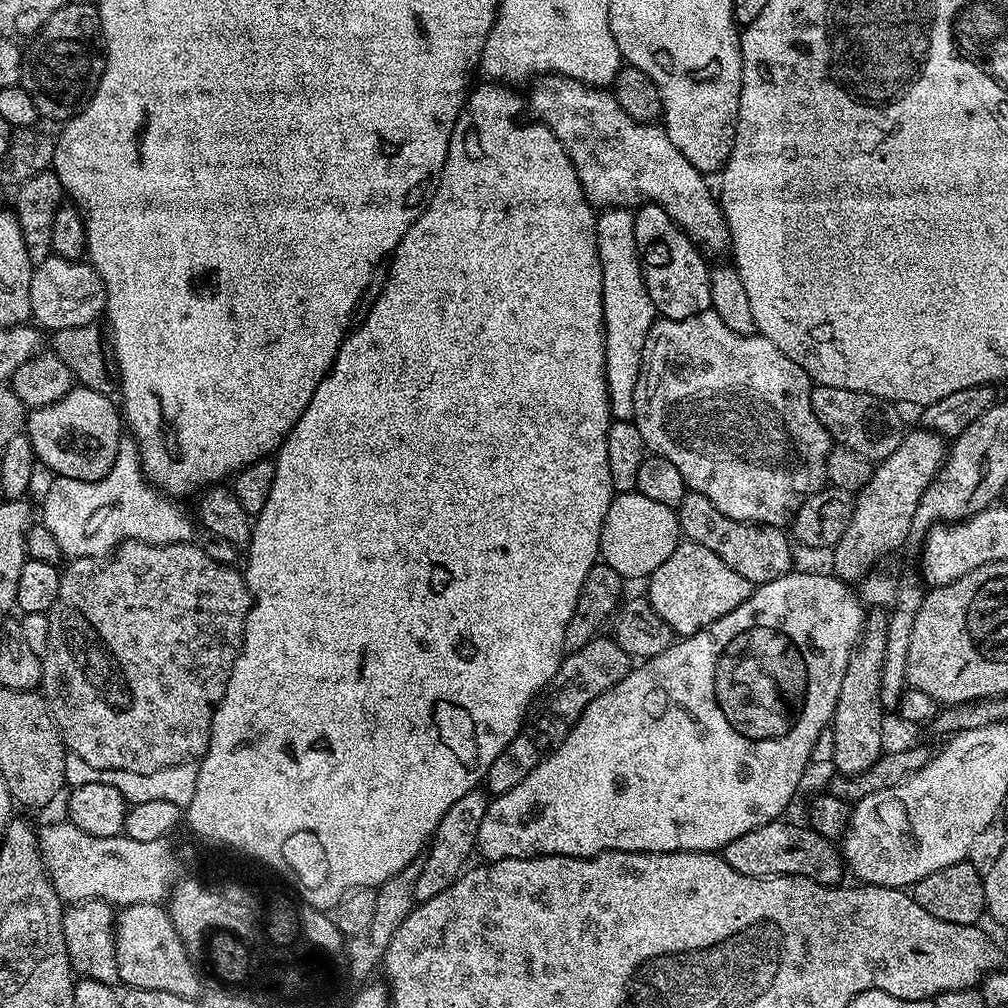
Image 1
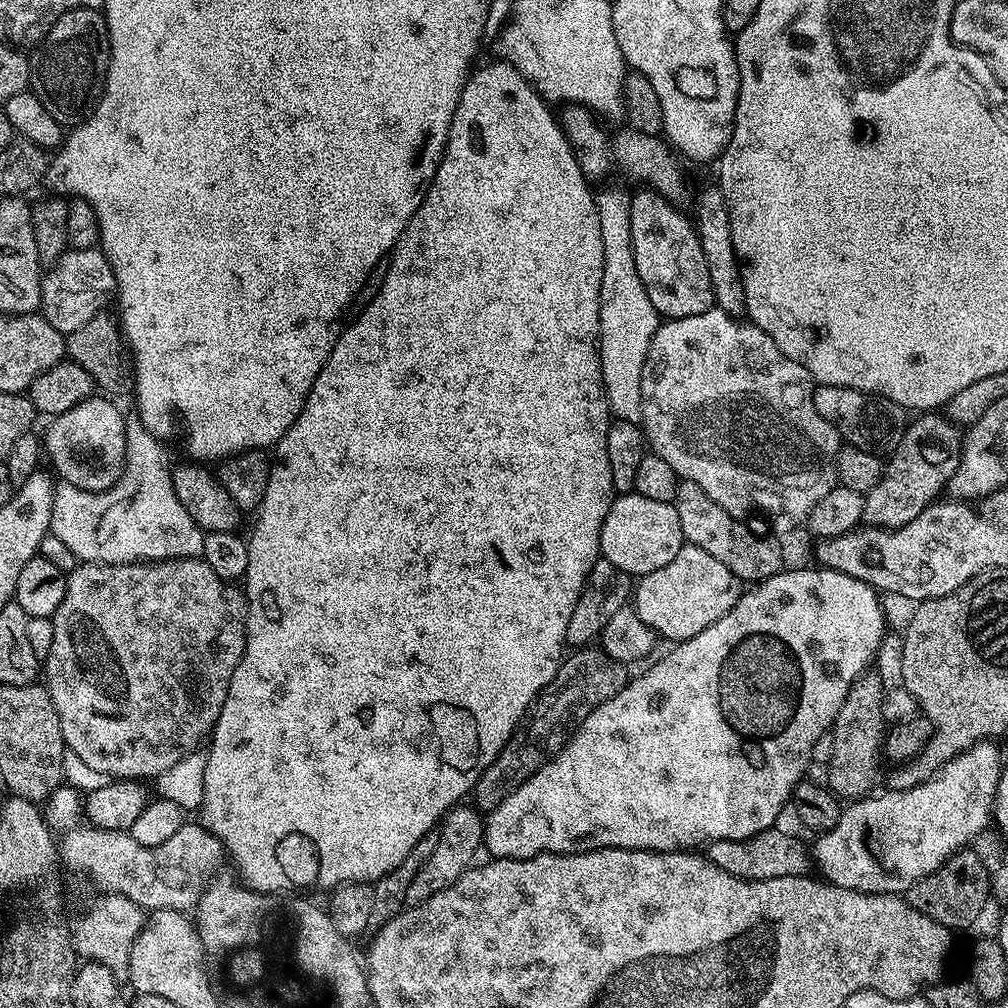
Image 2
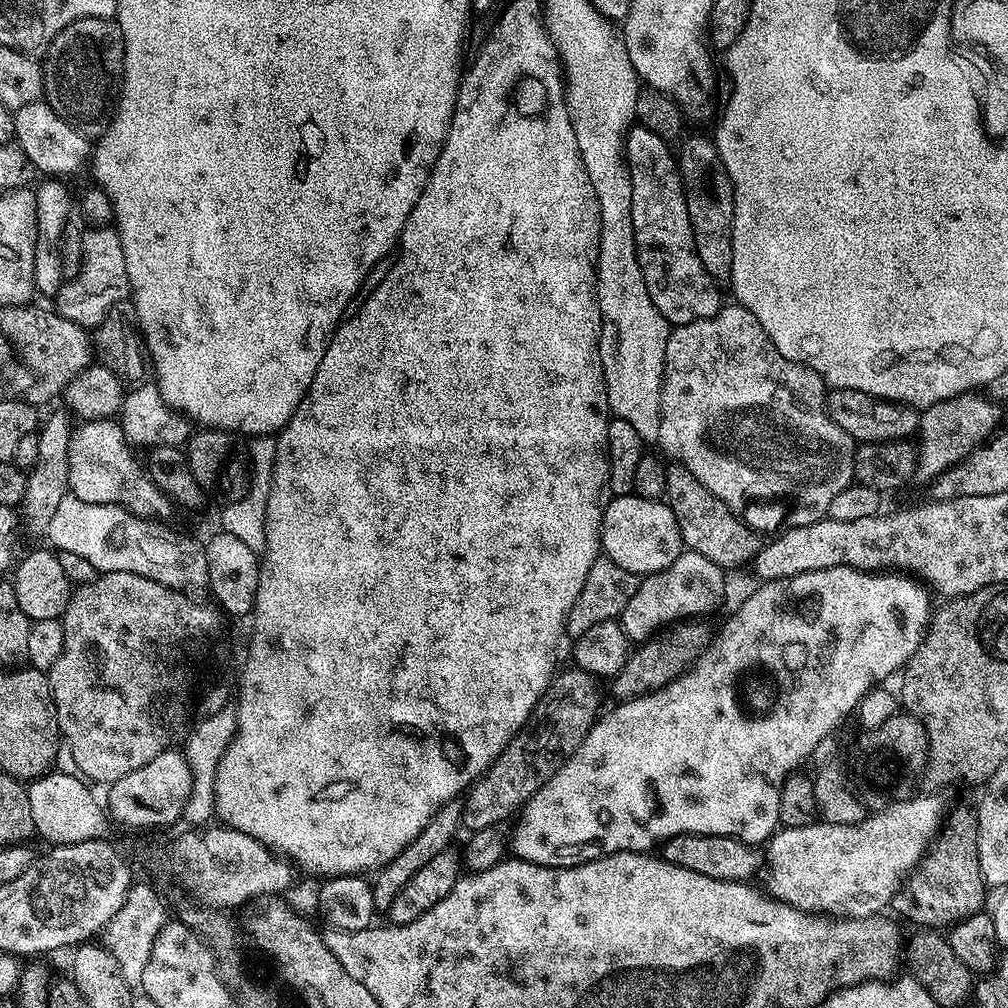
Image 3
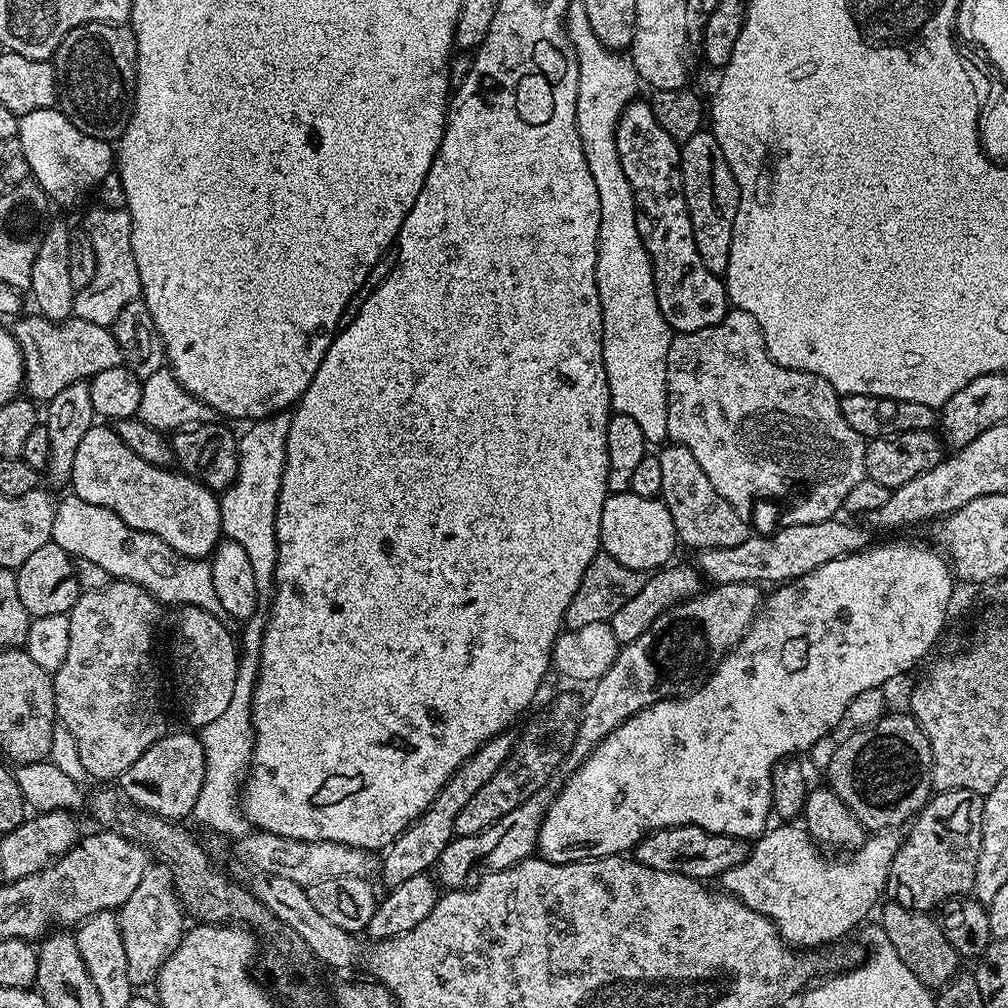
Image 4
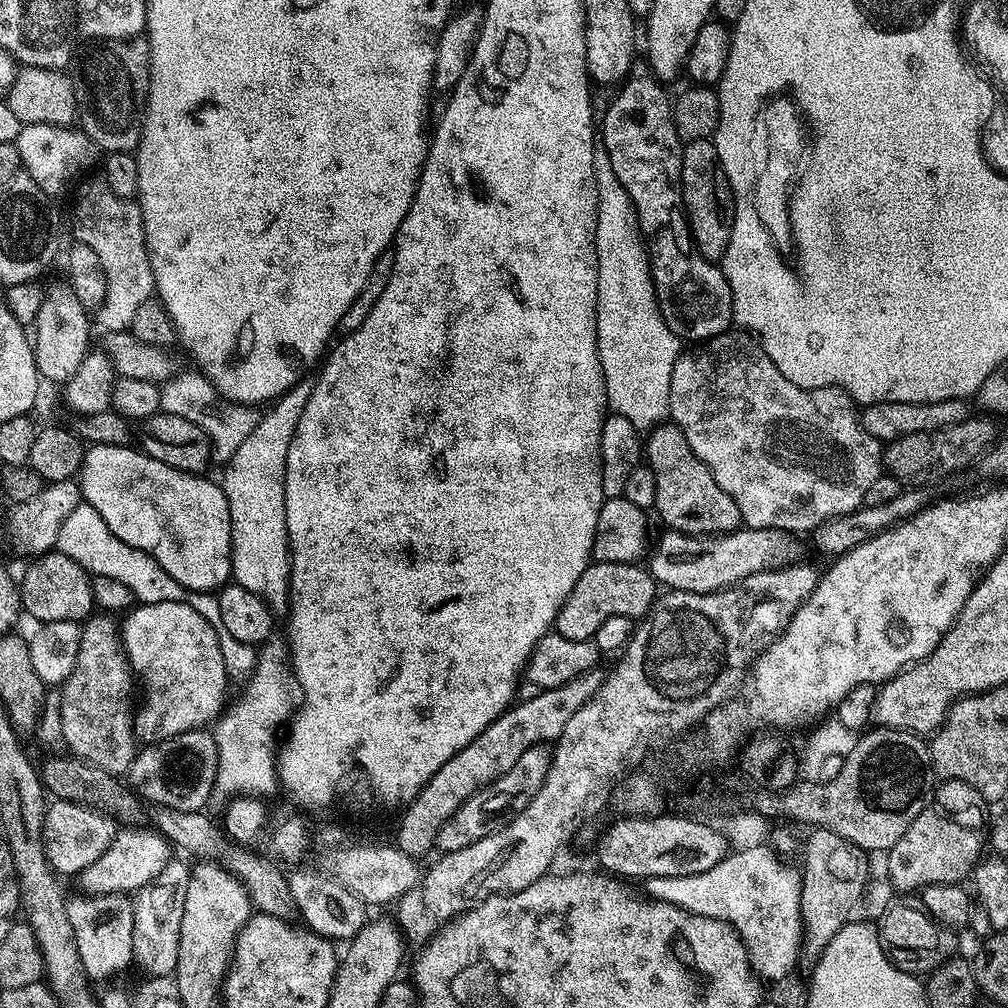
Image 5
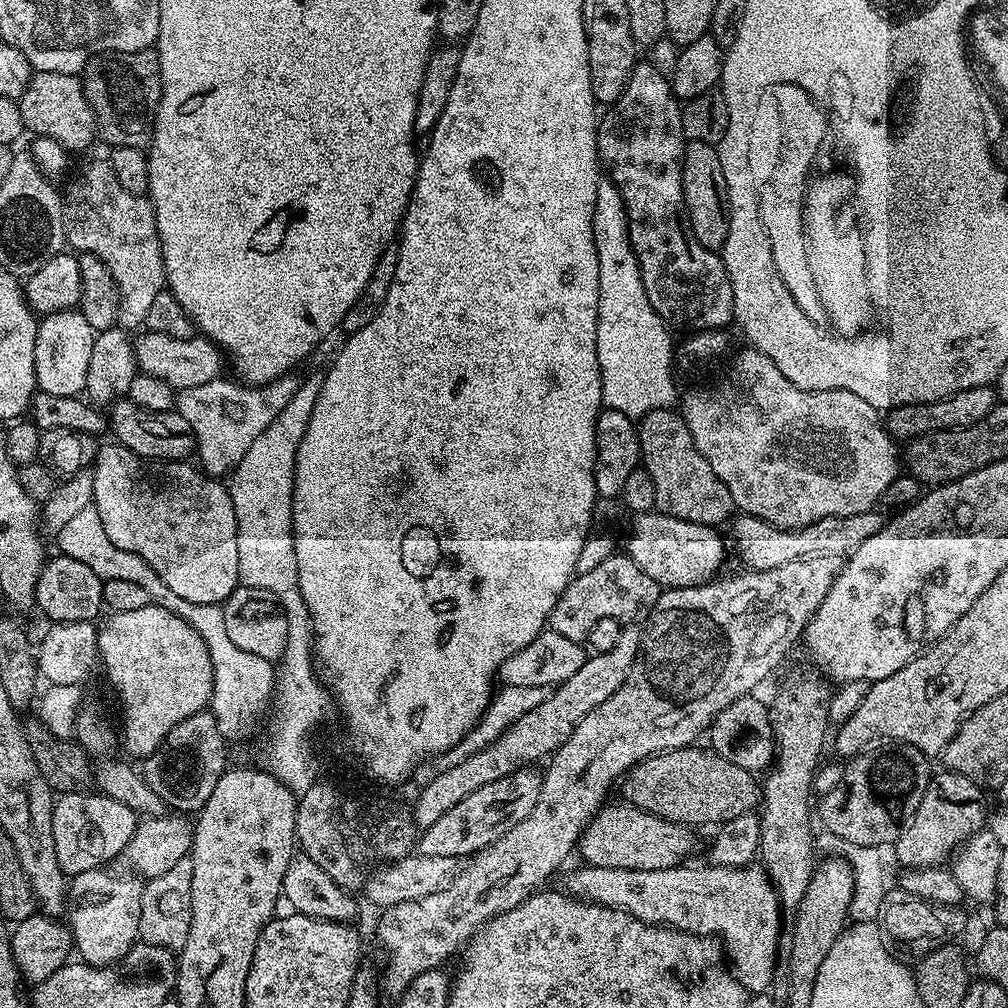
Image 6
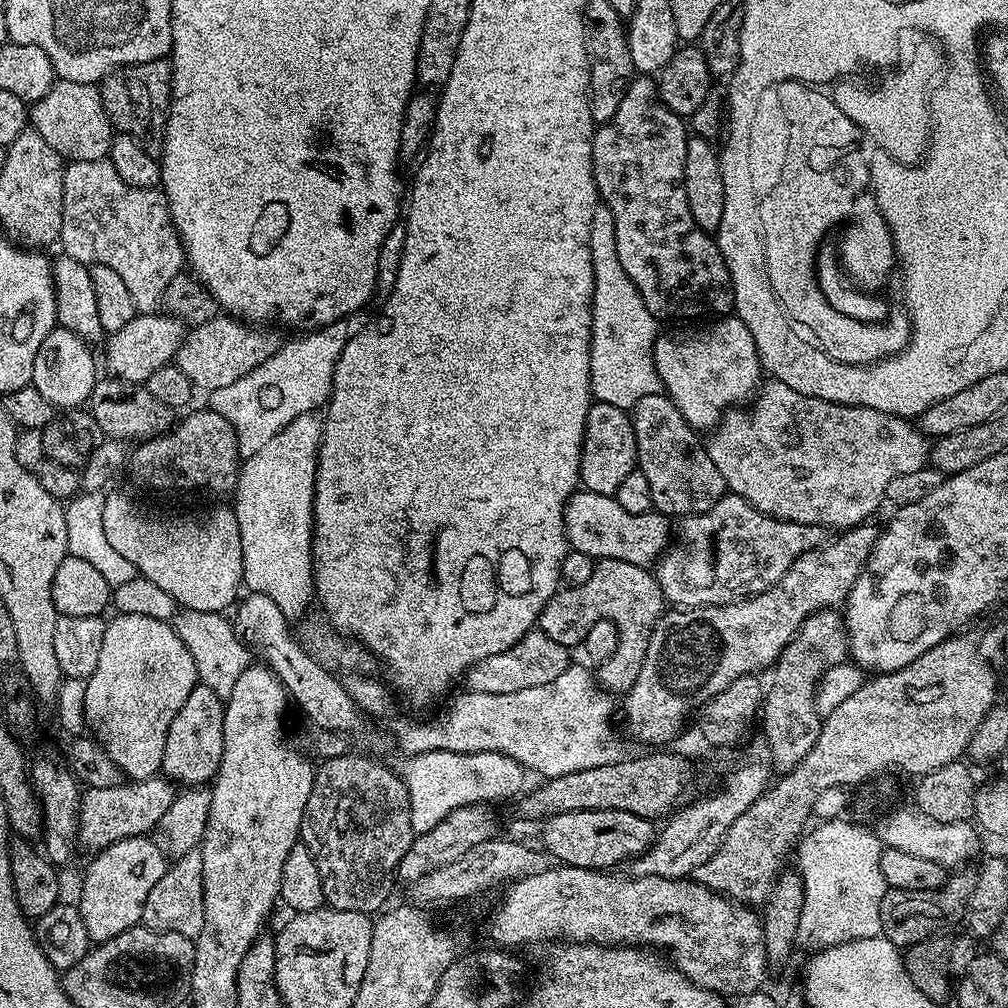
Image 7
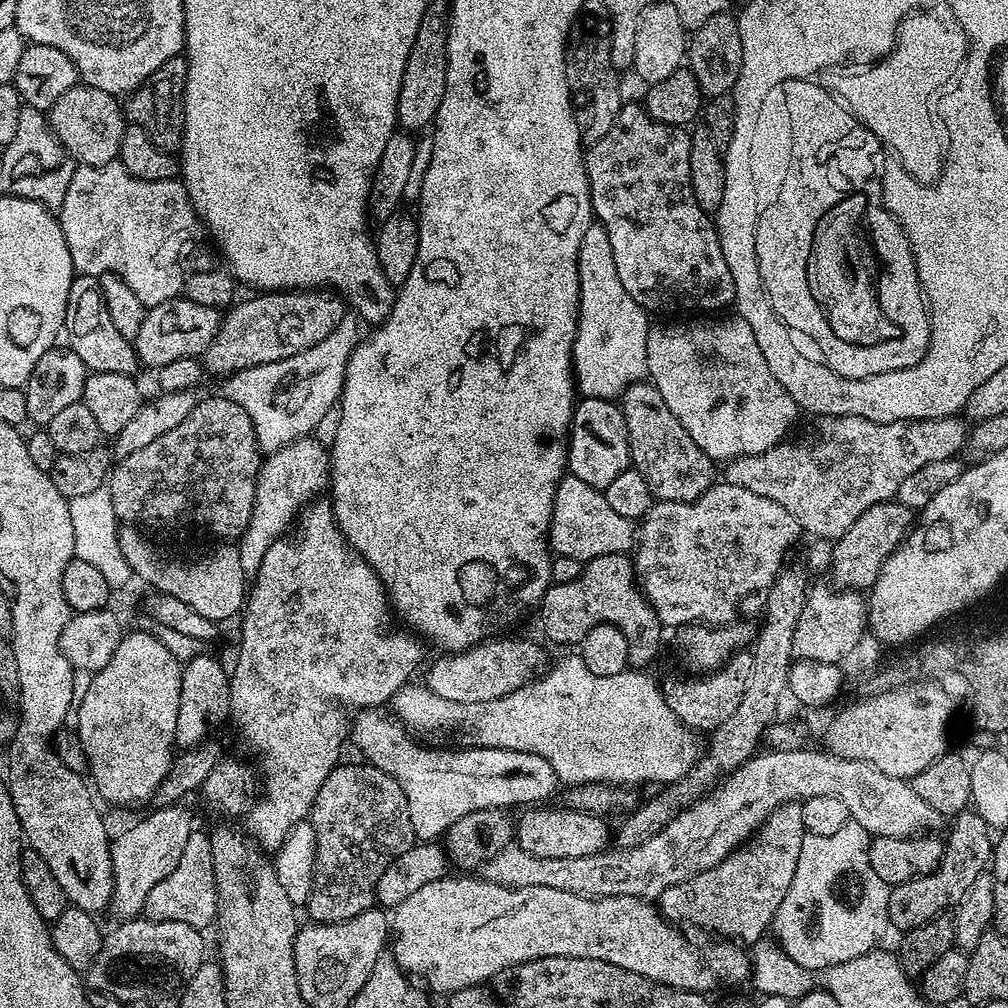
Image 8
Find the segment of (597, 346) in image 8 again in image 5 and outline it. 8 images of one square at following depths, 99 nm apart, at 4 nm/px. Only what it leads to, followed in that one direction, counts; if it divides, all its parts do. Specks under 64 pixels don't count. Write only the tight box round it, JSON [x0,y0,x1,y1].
[596,150,678,430]

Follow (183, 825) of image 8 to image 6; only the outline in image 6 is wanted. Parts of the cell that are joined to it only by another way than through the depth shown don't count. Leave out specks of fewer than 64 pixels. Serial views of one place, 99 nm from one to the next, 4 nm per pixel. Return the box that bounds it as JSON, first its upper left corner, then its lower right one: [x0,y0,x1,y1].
[66,868,144,968]

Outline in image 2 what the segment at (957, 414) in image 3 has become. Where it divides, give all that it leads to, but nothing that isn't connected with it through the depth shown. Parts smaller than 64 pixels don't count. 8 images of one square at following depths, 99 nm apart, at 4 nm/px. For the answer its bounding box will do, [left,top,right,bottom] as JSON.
[864,410,964,530]

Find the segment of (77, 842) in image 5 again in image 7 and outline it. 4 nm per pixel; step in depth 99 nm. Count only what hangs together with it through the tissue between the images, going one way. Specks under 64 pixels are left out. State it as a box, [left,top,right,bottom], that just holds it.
[79,774,177,854]

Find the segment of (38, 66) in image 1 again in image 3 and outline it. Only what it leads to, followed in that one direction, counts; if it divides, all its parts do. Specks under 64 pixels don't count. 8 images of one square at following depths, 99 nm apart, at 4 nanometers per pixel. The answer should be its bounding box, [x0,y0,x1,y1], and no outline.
[42,18,124,138]

